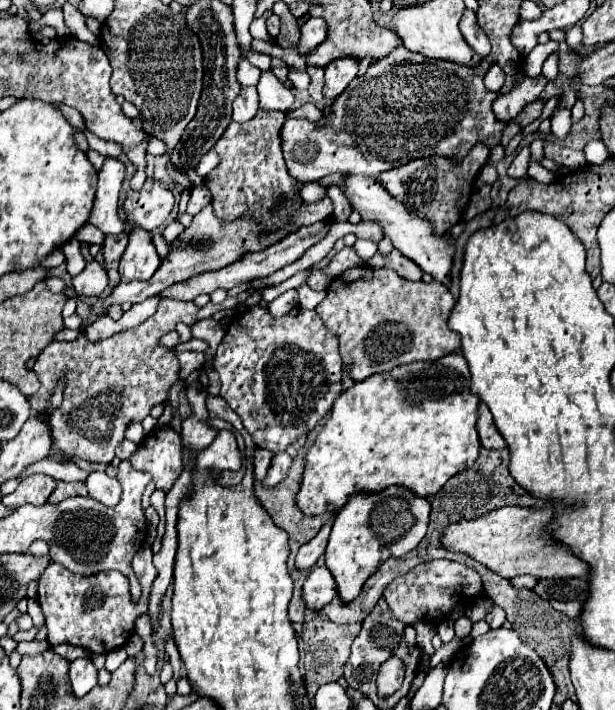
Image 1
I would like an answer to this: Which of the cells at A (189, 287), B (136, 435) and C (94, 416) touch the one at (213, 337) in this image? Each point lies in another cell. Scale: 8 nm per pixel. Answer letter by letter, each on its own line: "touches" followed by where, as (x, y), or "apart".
A: apart
B: apart
C: touches (199, 320)

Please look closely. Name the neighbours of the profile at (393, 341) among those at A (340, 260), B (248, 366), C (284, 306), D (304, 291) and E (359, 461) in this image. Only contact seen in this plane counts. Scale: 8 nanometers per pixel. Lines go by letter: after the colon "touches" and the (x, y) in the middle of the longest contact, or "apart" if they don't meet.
A: touches (346, 269)
B: touches (332, 336)
C: apart
D: touches (321, 300)
E: touches (372, 375)

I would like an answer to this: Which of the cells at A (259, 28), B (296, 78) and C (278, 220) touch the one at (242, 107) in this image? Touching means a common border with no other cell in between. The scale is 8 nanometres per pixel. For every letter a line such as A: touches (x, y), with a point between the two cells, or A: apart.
A: apart
B: apart
C: touches (247, 120)

